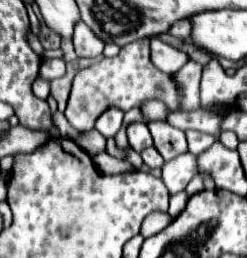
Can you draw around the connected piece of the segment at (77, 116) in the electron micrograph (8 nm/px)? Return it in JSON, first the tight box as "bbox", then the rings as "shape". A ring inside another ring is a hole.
{"bbox":[64,41,178,131],"shape":[[[134,41],[128,43],[126,47],[120,49],[120,53],[112,59],[104,57],[98,63],[94,63],[88,69],[82,69],[72,83],[68,107],[64,111],[66,119],[70,125],[78,131],[90,131],[94,129],[94,121],[98,119],[100,113],[104,113],[110,105],[120,107],[122,111],[128,111],[132,107],[140,107],[142,101],[146,99],[162,99],[172,111],[178,107],[178,95],[176,95],[176,85],[170,79],[170,75],[164,75],[158,71],[152,61],[150,61],[150,41]]]}

